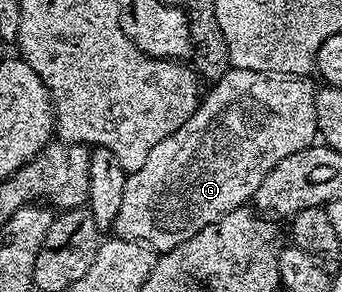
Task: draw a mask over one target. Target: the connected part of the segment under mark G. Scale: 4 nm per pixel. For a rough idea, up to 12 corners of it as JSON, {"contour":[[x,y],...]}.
{"contour":[[232,67],[127,176],[161,255],[319,136],[316,85]]}

